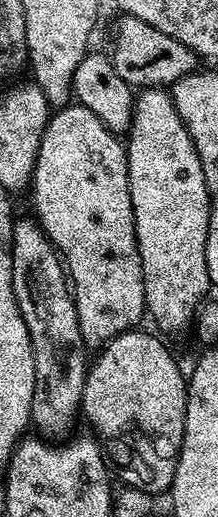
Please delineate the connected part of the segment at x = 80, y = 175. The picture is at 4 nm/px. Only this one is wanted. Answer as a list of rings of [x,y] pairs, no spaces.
[[[77,103],[61,106],[51,116],[50,122],[46,124],[46,130],[38,148],[38,158],[34,164],[34,175],[28,186],[29,193],[30,201],[34,204],[34,210],[32,210],[33,216],[46,232],[55,249],[64,258],[64,268],[68,274],[69,284],[72,286],[74,306],[78,312],[82,344],[87,347],[101,347],[107,345],[116,335],[131,332],[137,326],[134,324],[141,317],[144,317],[146,313],[146,296],[144,295],[144,283],[142,282],[142,264],[140,263],[140,255],[138,254],[138,240],[134,234],[132,195],[128,191],[128,163],[126,162],[125,144],[115,134],[110,132],[110,128],[107,125],[100,123],[98,116],[92,111],[88,111],[88,107]]]

